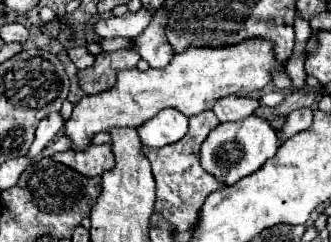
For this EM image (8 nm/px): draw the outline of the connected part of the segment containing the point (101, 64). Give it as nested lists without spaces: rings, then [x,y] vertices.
[[[118,50],[118,52],[100,52],[96,56],[96,62],[86,68],[80,70],[80,88],[86,94],[100,94],[110,90],[116,84],[116,74],[120,70],[128,70],[128,68],[136,68],[140,60],[138,50]]]

